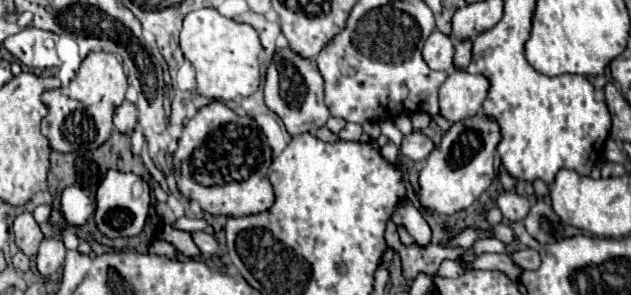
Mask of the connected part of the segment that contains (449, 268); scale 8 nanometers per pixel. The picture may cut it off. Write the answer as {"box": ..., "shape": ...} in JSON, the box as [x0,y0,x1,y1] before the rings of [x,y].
{"box":[436,260,464,278],"shape":[[[444,260],[444,262],[440,264],[440,268],[438,268],[436,274],[442,276],[442,278],[458,278],[460,274],[464,274],[464,270],[462,270],[456,262],[452,262],[452,260]]]}

